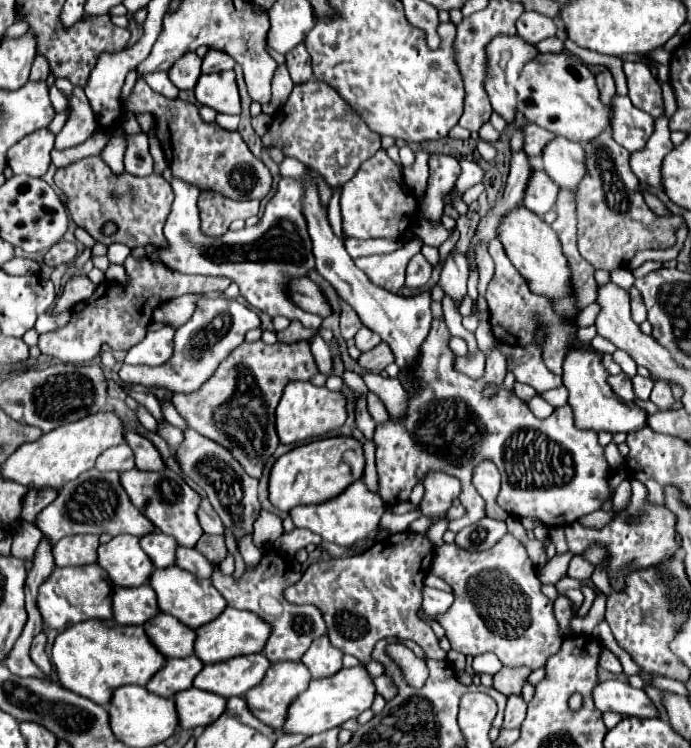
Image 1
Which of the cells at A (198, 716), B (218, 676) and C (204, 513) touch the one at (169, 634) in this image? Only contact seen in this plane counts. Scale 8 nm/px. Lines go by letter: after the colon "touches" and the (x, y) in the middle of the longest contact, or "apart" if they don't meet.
A: apart
B: apart
C: apart

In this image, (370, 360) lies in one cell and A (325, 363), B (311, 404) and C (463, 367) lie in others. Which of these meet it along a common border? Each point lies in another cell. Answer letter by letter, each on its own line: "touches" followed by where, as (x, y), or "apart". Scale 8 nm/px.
A: apart
B: apart
C: apart

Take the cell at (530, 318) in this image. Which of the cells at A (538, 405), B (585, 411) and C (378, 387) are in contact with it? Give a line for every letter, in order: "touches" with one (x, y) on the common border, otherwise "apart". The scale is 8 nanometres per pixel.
A: apart
B: touches (564, 359)
C: apart

